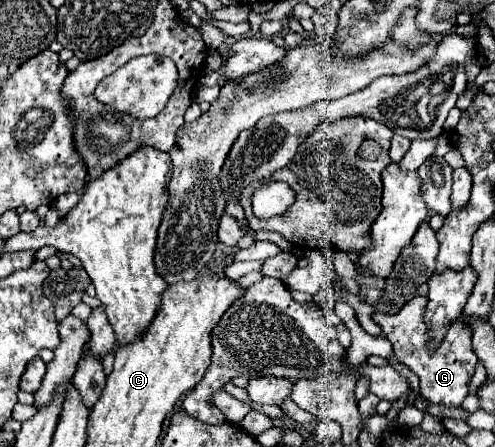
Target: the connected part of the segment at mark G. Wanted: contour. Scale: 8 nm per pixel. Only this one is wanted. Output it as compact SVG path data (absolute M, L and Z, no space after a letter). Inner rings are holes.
M414 297L398 313L394 315L374 313L372 319L382 327L382 337L386 337L392 343L396 359L418 375L422 397L428 403L460 407L460 403L468 395L468 381L474 375L474 367L478 363L478 357L472 349L472 335L466 333L466 329L462 329L460 321L454 321L446 337L442 339L442 345L434 353L430 353L426 349L426 325L422 321L424 307L426 307L426 297Z

